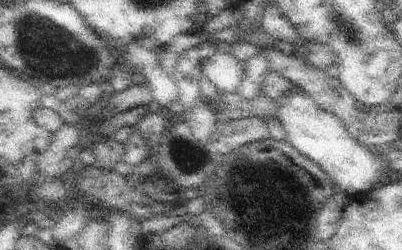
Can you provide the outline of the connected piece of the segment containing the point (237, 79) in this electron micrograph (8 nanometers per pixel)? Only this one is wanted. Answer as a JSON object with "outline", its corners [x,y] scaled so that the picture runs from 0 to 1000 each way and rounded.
{"outline":[[[537,204],[505,248],[502,300],[515,336],[532,340],[550,376],[592,368],[609,280],[609,244],[595,240],[582,216]]]}

